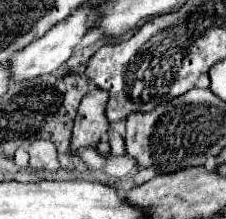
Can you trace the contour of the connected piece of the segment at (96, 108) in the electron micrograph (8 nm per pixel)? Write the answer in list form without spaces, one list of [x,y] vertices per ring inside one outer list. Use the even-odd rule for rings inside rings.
[[[93,88],[81,102],[73,136],[71,136],[71,152],[77,154],[81,148],[97,148],[101,136],[109,128],[109,120],[105,118],[105,92]]]

